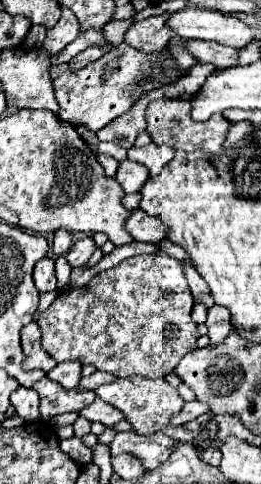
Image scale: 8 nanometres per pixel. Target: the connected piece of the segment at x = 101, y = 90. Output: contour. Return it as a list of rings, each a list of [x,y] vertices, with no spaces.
[[[87,29],[83,31],[73,43],[69,43],[61,53],[77,53],[83,51],[85,47],[91,45],[99,45],[99,47],[109,47],[107,53],[103,57],[99,57],[97,61],[85,65],[79,71],[67,71],[63,73],[59,79],[53,81],[55,87],[55,97],[59,101],[59,119],[77,125],[85,125],[91,131],[99,131],[101,127],[105,127],[109,121],[117,119],[119,115],[123,115],[133,101],[137,101],[145,91],[151,91],[155,87],[173,83],[173,77],[167,77],[157,63],[161,63],[163,67],[175,67],[175,61],[171,61],[171,57],[167,57],[167,53],[157,55],[157,61],[145,57],[143,51],[133,49],[127,43],[121,45],[111,45],[105,35],[103,29]]]

